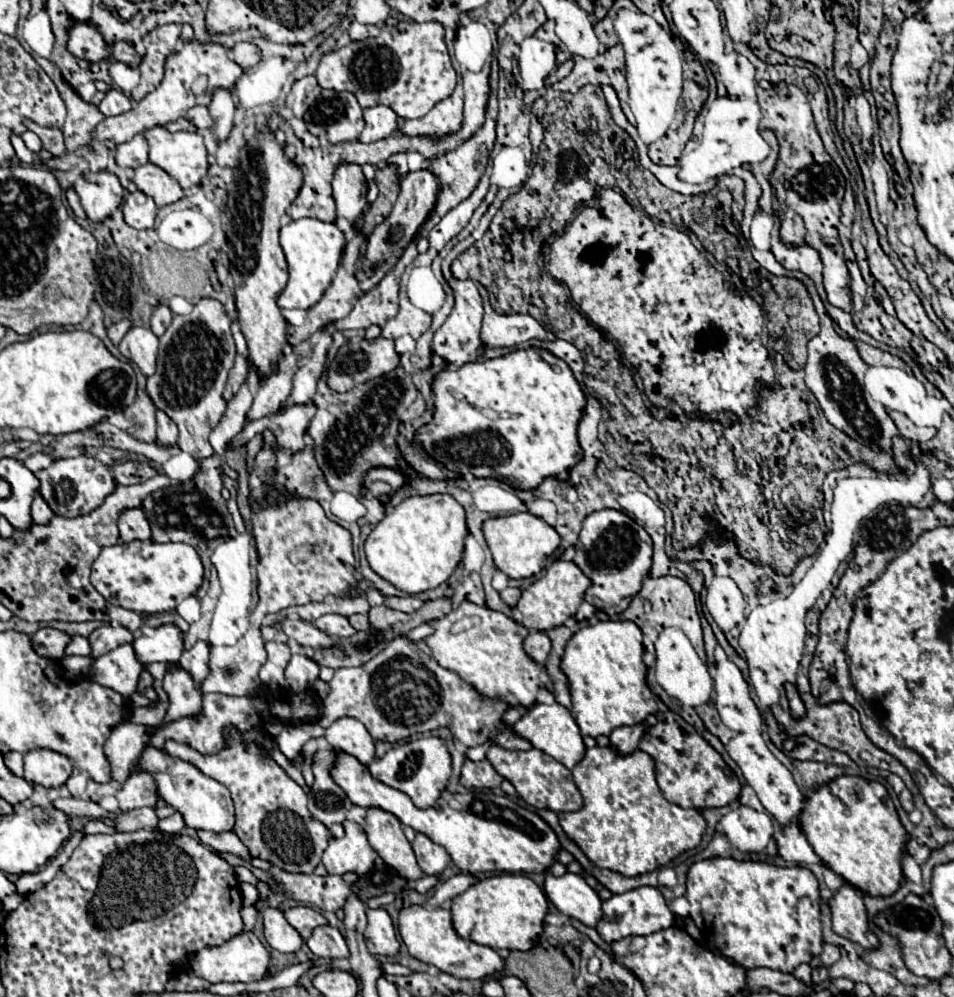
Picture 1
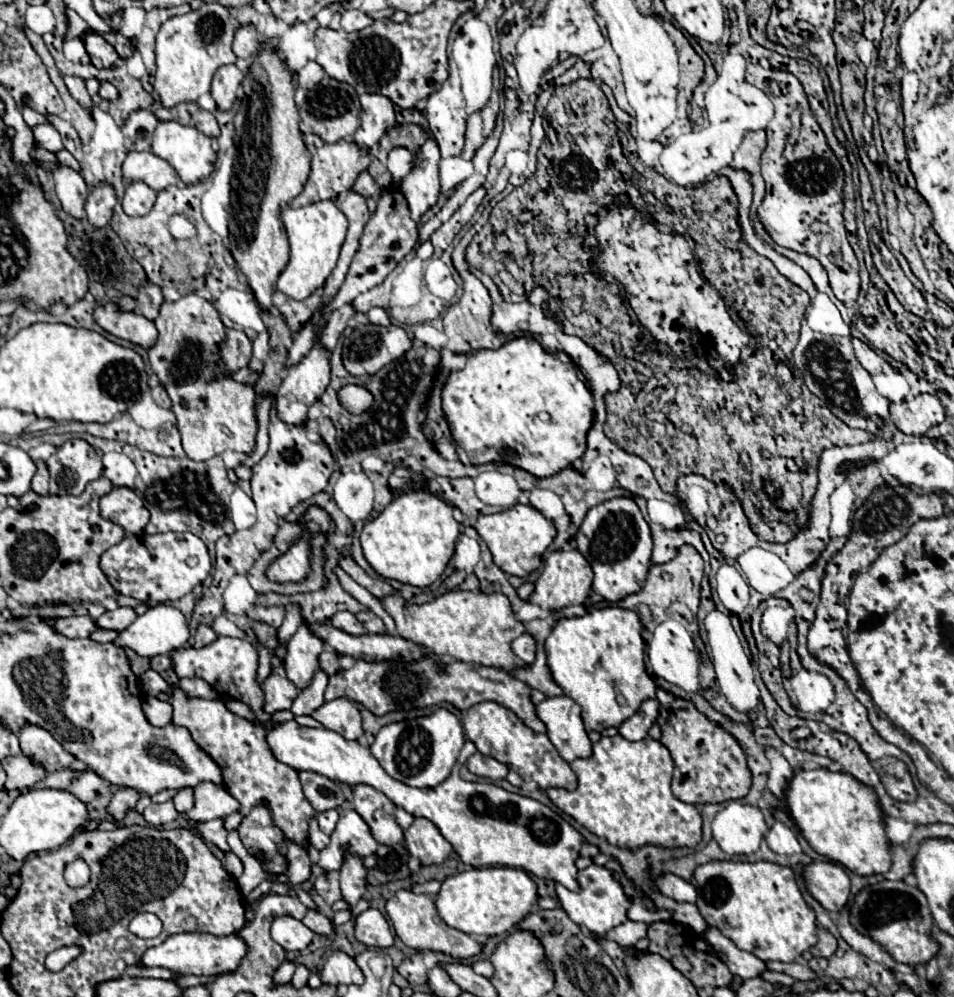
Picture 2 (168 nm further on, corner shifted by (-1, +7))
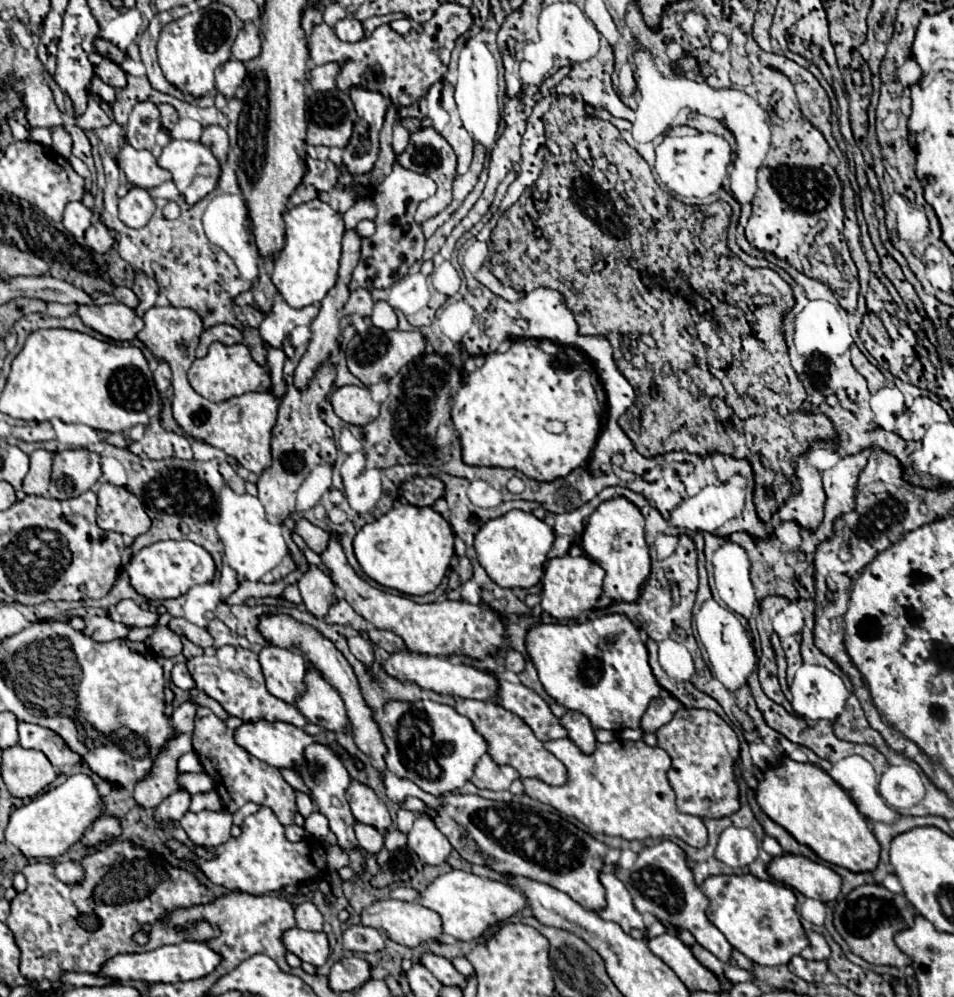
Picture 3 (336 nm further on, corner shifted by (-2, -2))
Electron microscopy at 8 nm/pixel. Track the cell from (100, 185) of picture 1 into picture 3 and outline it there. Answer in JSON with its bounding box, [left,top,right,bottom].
[85,214,115,252]

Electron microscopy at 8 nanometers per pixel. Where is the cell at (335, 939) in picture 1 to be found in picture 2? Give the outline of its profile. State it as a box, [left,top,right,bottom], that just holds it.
[302,909,332,935]

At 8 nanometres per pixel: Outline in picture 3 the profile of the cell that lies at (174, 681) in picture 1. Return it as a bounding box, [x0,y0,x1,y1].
[193,706,297,826]

